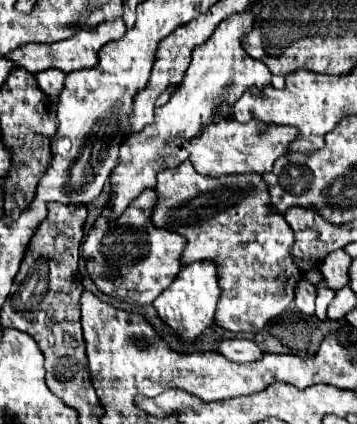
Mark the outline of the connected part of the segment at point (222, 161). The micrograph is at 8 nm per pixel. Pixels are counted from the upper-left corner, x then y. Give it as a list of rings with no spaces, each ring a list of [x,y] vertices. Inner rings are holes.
[[[217,119],[209,125],[203,125],[201,135],[191,139],[189,161],[199,173],[211,177],[251,173],[251,171],[263,175],[271,171],[277,157],[287,153],[289,145],[295,141],[295,135],[299,135],[299,131],[297,127],[291,125],[275,125],[275,123],[267,125],[257,119],[251,119],[247,123],[239,123],[235,119]]]

